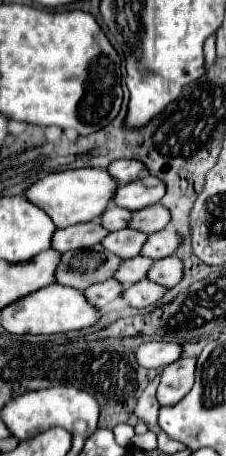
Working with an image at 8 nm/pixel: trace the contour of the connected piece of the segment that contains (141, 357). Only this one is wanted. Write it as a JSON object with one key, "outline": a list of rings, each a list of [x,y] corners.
{"outline":[[[151,341],[143,343],[137,349],[137,363],[147,369],[163,369],[183,357],[183,349],[179,343],[169,341]]]}

